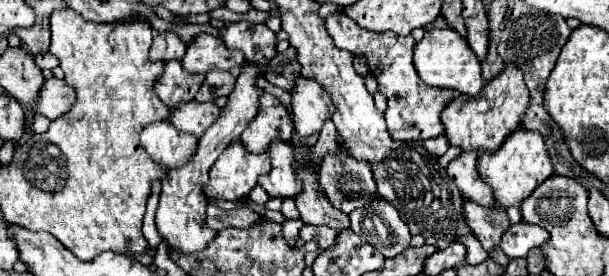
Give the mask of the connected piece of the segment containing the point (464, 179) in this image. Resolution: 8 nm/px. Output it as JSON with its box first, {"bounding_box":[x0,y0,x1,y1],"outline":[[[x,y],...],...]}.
{"bounding_box":[447,151,499,207],"outline":[[[469,151],[469,153],[461,153],[455,161],[449,163],[447,173],[451,177],[451,181],[461,189],[463,197],[481,205],[481,207],[499,207],[497,199],[493,197],[493,189],[489,189],[489,185],[485,185],[485,181],[481,181],[479,173],[477,173],[477,153]]]}

